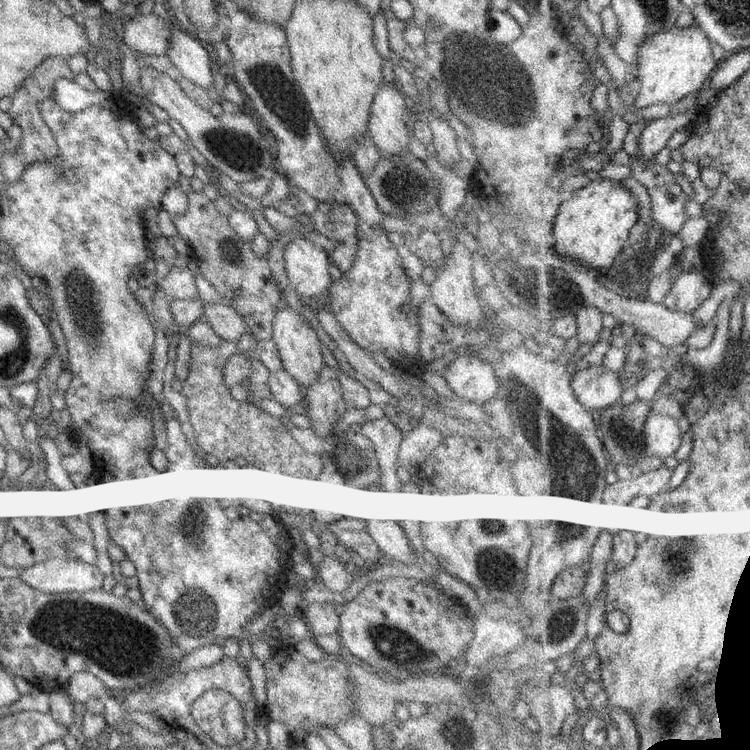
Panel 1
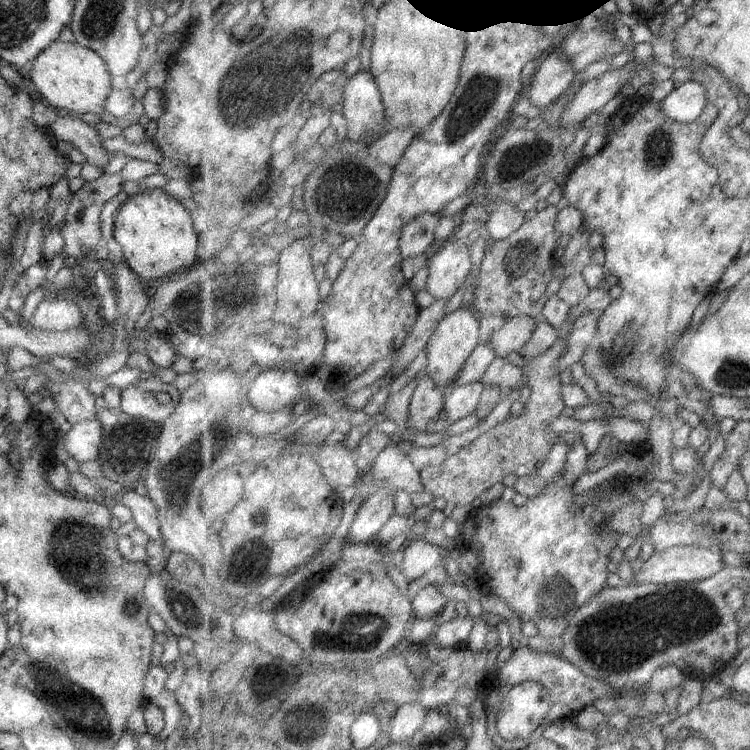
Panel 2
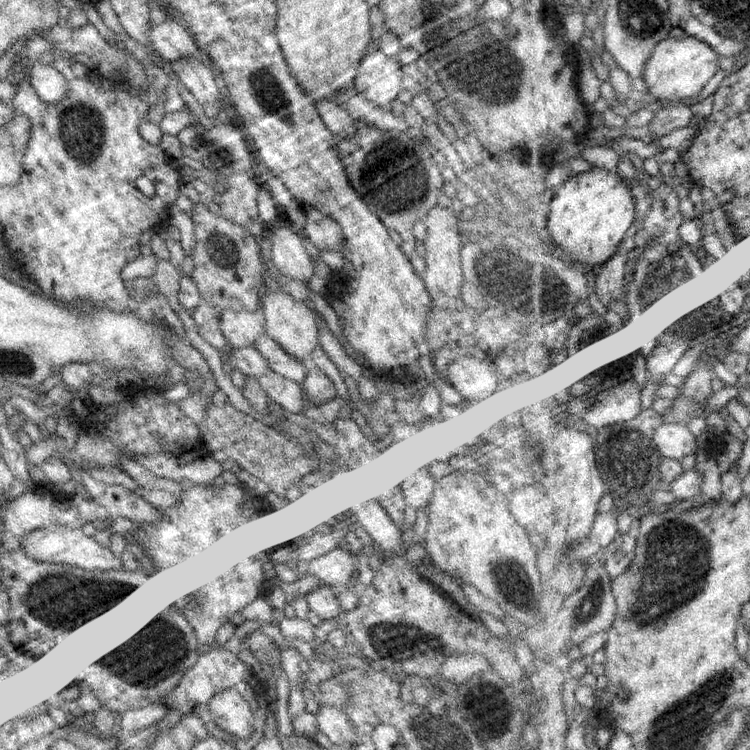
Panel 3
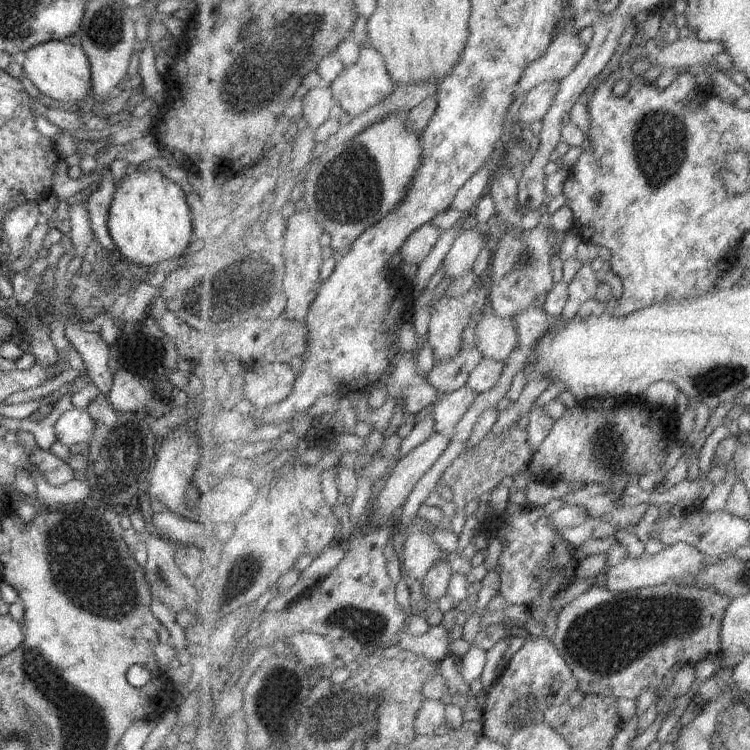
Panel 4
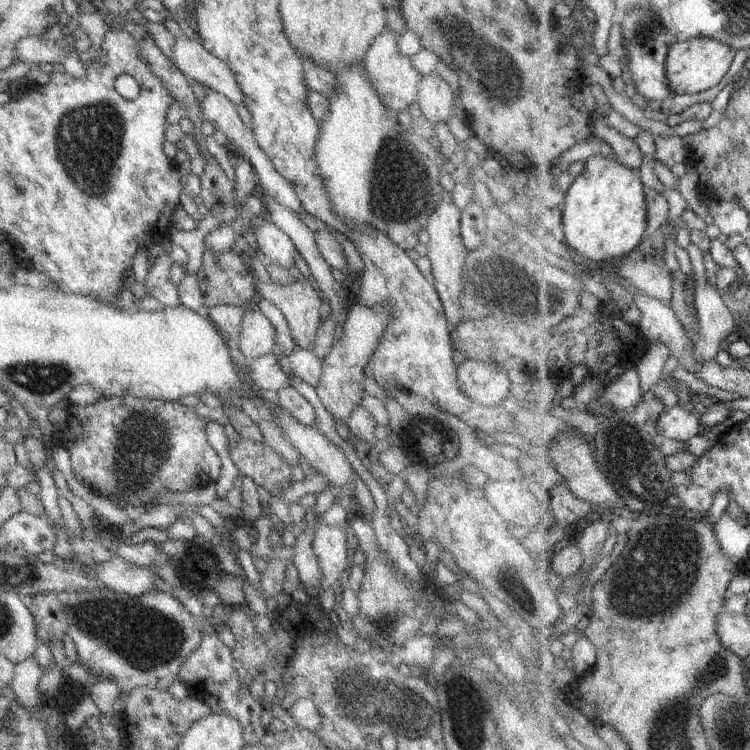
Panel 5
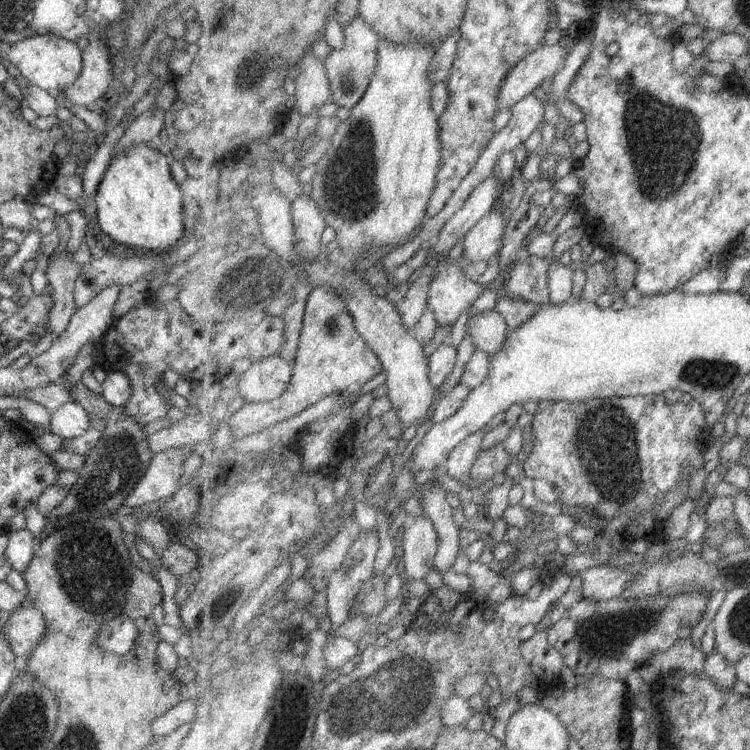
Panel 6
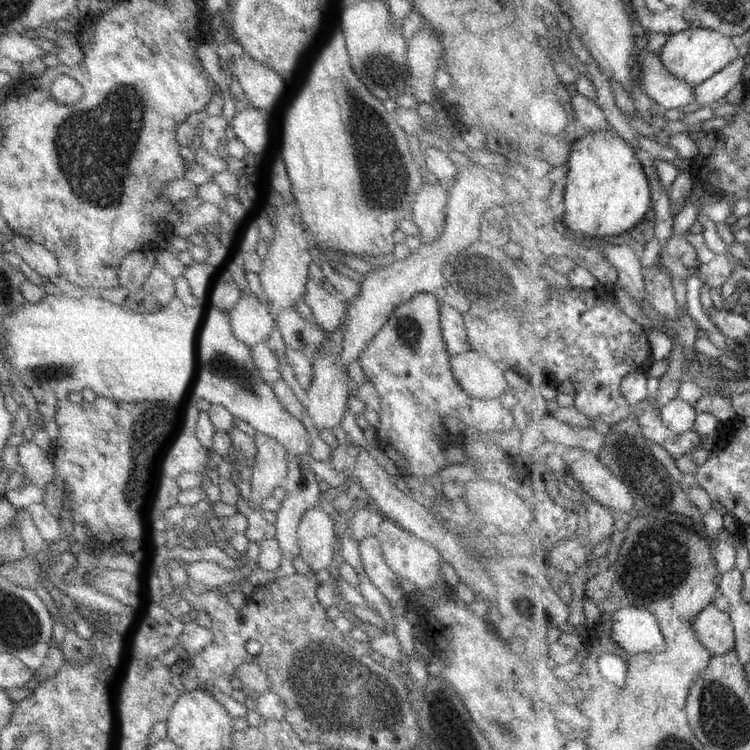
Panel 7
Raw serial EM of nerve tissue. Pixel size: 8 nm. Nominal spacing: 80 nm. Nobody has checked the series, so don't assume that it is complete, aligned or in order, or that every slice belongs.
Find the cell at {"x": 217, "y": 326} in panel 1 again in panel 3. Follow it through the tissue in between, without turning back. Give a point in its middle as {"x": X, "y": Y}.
{"x": 241, "y": 329}

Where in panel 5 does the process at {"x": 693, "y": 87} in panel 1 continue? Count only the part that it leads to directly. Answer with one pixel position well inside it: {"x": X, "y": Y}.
{"x": 696, "y": 65}

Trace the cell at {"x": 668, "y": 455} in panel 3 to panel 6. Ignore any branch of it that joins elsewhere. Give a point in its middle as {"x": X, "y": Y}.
{"x": 69, "y": 420}

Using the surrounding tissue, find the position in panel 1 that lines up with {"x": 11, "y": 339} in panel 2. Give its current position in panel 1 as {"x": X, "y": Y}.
{"x": 738, "y": 319}

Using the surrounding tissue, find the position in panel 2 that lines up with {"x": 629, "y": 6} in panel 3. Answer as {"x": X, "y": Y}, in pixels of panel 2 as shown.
{"x": 115, "y": 14}

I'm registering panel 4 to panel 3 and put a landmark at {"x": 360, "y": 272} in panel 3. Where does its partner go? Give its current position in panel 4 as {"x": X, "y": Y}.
{"x": 383, "y": 281}

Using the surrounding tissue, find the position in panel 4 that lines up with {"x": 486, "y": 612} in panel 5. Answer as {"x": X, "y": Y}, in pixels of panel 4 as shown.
{"x": 263, "y": 612}

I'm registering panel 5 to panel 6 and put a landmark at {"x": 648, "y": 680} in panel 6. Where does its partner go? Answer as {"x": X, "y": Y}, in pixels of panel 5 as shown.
{"x": 101, "y": 680}

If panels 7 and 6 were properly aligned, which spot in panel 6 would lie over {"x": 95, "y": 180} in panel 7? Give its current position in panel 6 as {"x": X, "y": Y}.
{"x": 666, "y": 177}

